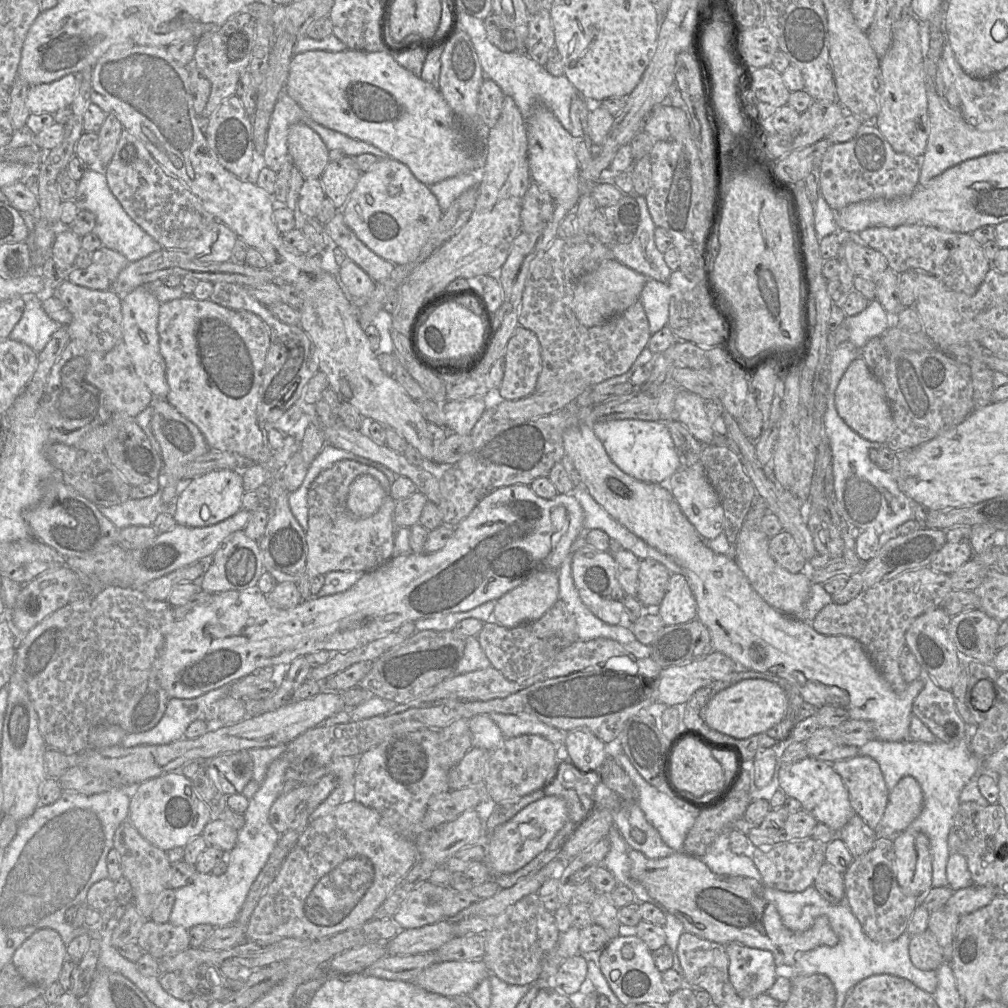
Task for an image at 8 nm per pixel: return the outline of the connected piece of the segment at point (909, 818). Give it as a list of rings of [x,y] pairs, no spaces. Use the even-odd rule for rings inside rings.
[[[904,776],[890,791],[884,814],[876,827],[877,837],[895,837],[920,815],[924,805],[922,789],[912,776]]]

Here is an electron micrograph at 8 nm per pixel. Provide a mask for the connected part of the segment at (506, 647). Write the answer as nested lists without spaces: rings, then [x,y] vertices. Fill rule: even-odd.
[[[560,599],[536,621],[507,628],[490,619],[476,636],[491,666],[510,681],[524,680],[539,673],[553,662],[561,650],[579,640],[576,621]]]

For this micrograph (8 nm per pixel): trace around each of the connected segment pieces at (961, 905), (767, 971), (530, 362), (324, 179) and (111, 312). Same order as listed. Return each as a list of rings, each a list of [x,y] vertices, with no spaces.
[[[972,884],[954,891],[944,908],[962,916],[988,905],[995,896],[990,887]]]
[[[736,942],[725,946],[729,957],[729,979],[737,994],[749,1001],[767,993],[777,979],[773,954]]]
[[[518,325],[507,343],[504,358],[500,396],[504,400],[518,400],[532,394],[541,372],[541,347],[537,336]]]
[[[346,155],[327,164],[319,179],[326,198],[337,210],[342,211],[361,173],[355,159]]]
[[[66,280],[54,290],[53,296],[72,314],[72,321],[66,326],[70,340],[76,340],[84,348],[100,354],[111,351],[123,340],[122,297],[112,290],[89,289]]]

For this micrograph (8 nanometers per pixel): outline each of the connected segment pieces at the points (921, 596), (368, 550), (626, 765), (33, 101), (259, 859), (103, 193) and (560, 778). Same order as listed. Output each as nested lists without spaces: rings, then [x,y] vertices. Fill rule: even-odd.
[[[922,567],[903,572],[889,581],[864,589],[846,604],[832,602],[826,605],[811,624],[820,634],[843,635],[859,641],[891,689],[896,694],[901,694],[907,687],[899,668],[899,655],[905,645],[906,631],[917,617],[940,607],[952,590],[949,575]]]
[[[340,460],[330,468],[320,472],[309,487],[308,530],[306,541],[308,554],[306,565],[298,580],[297,586],[302,601],[313,598],[310,585],[314,577],[331,571],[363,571],[374,570],[395,556],[394,511],[396,500],[390,495],[391,483],[380,470],[354,460]],[[367,474],[379,481],[386,491],[386,498],[373,515],[356,518],[347,509],[347,496],[350,485],[360,475]]]
[[[624,752],[617,763],[628,774],[638,791],[638,805],[646,819],[659,832],[664,843],[675,852],[683,850],[688,831],[694,825],[698,812],[678,806],[668,791],[660,791],[649,784],[631,764]]]
[[[69,74],[51,83],[30,86],[27,108],[32,114],[54,115],[61,109],[70,107],[76,97],[77,80]]]
[[[283,752],[269,765],[259,789],[249,799],[247,809],[242,814],[245,823],[238,830],[236,845],[226,855],[227,870],[221,875],[196,871],[188,884],[175,890],[175,901],[167,922],[188,930],[197,924],[221,927],[236,921],[250,887],[280,838],[280,834],[269,823],[268,815],[273,802],[280,795],[286,769],[287,760]]]
[[[86,168],[77,185],[74,201],[80,210],[88,210],[96,215],[96,225],[92,233],[99,237],[102,246],[121,253],[129,262],[138,261],[163,249],[158,242],[131,219],[112,194],[108,187],[105,168]]]
[[[570,761],[560,762],[555,776],[542,788],[547,796],[562,798],[567,807],[568,821],[560,830],[557,838],[547,849],[561,849],[565,841],[573,833],[580,819],[590,808],[596,785],[600,776],[595,771],[582,772]]]

